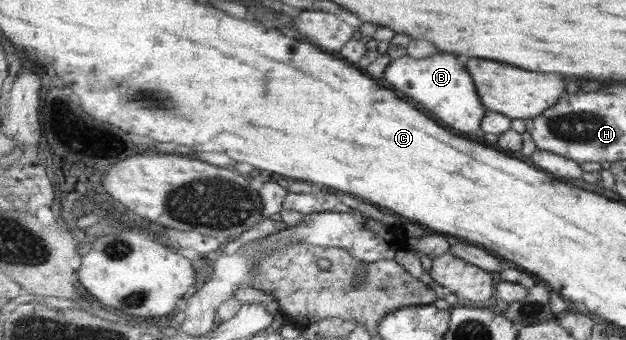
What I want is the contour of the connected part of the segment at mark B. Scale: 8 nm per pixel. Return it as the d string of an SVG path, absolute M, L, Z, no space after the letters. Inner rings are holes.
M437 54L425 60L417 60L412 56L399 57L387 67L385 79L389 88L413 98L425 110L433 112L435 120L454 132L473 134L482 130L482 120L489 110L485 108L468 68L457 62L455 54Z

